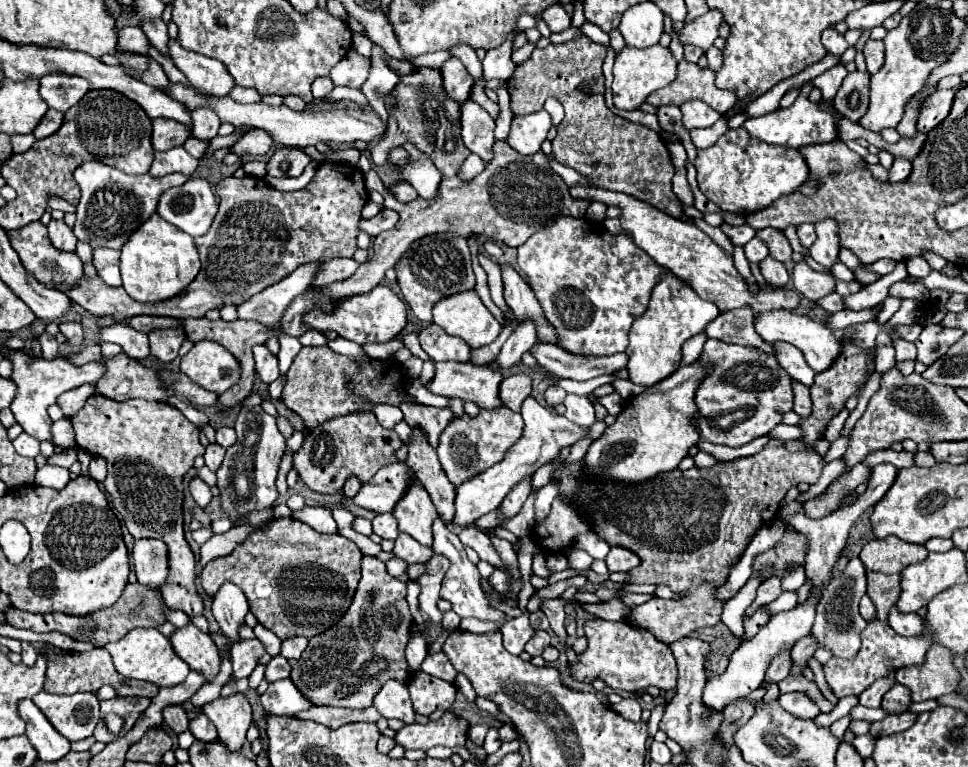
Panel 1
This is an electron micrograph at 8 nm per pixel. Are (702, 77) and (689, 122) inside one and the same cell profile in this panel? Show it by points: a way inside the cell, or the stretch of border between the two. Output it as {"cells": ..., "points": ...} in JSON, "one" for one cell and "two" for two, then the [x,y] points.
{"cells":"two","points":[[680,107],[688,100],[698,99],[703,100],[723,115]]}

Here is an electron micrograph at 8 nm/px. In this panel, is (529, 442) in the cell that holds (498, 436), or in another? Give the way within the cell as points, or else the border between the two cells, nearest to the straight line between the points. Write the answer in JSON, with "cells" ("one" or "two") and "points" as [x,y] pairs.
{"cells":"two","points":[[467,481],[476,476],[476,474],[484,472],[490,466],[495,466],[508,453],[509,447],[512,447],[520,440],[524,427],[521,413]]}

